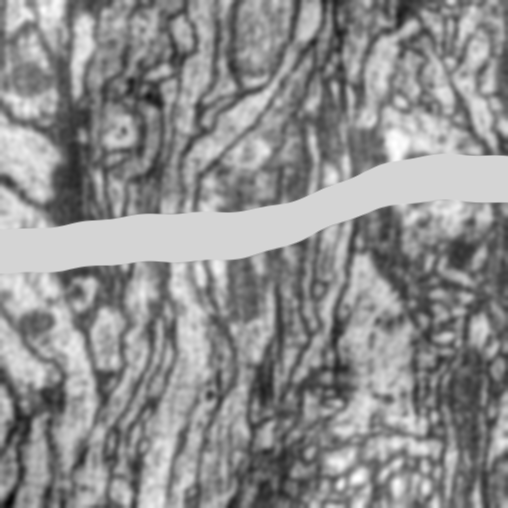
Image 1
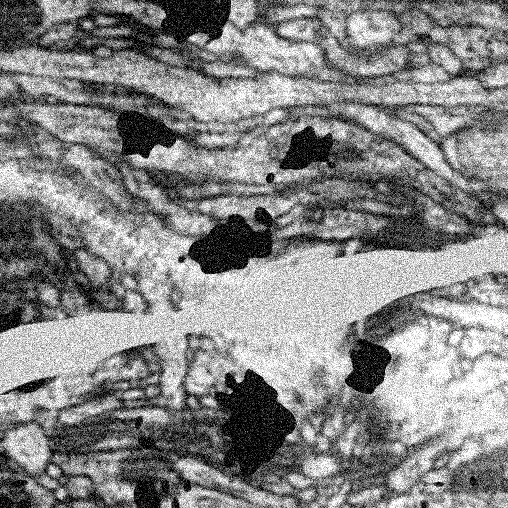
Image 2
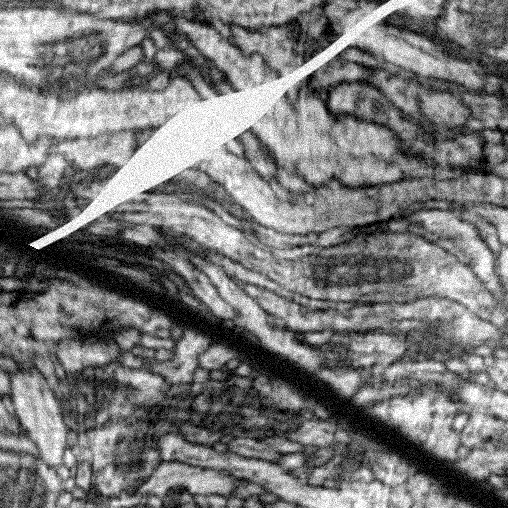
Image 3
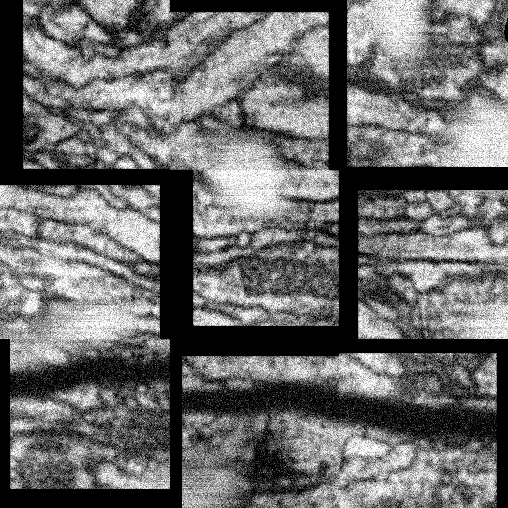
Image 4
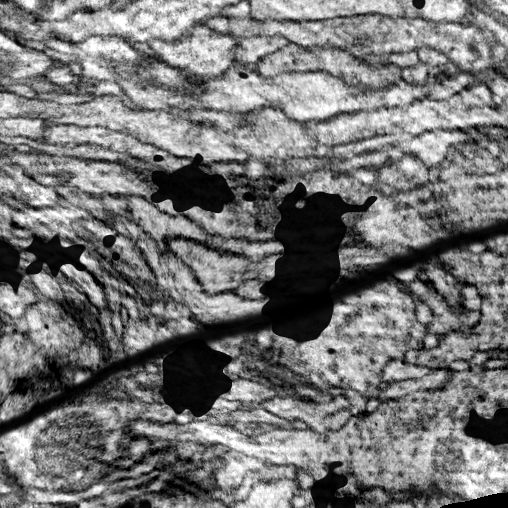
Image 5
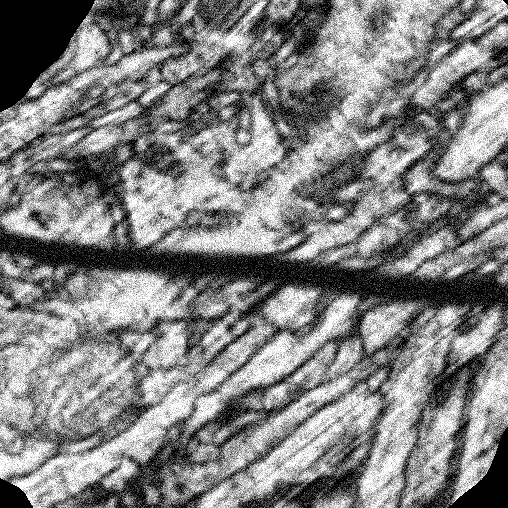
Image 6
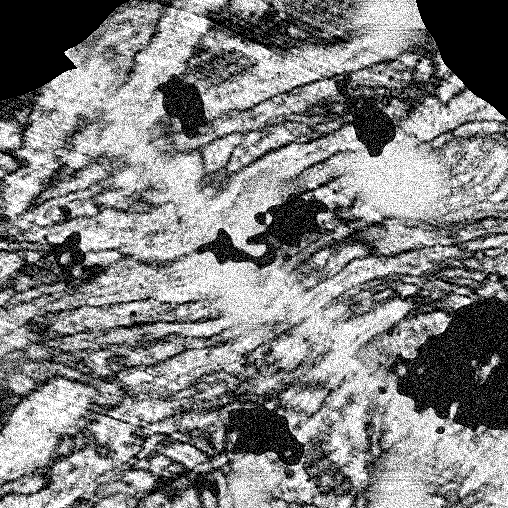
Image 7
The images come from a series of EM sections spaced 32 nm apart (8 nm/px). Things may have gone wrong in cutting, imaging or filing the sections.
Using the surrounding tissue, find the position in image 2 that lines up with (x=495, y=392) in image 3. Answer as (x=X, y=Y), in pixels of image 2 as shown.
(x=482, y=309)

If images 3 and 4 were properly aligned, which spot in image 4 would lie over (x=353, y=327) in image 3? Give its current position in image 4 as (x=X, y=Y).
(x=276, y=376)

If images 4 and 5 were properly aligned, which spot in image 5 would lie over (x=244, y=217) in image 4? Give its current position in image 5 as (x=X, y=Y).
(x=247, y=141)

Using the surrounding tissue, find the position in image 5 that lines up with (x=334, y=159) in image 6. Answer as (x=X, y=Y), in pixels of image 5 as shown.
(x=112, y=265)

